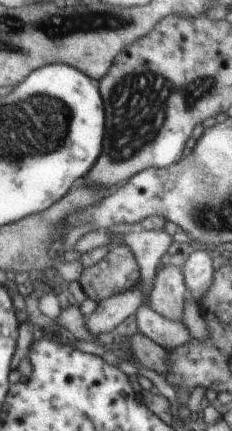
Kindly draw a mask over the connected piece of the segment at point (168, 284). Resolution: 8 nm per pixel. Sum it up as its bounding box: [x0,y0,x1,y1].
[148,264,187,322]

